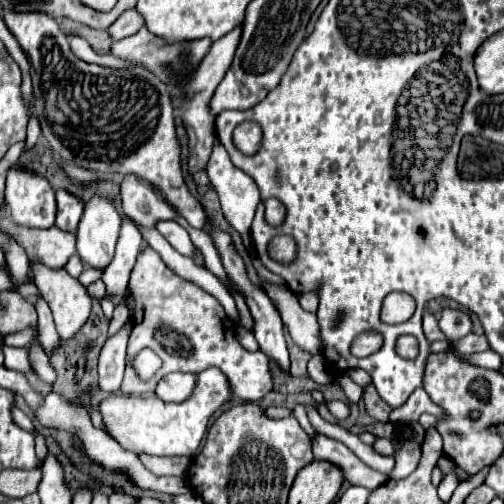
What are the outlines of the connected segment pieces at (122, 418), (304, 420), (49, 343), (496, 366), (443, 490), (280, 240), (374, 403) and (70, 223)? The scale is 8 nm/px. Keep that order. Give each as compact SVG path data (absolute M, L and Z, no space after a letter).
M206 368L198 374L194 394L182 402L172 404L156 396L122 396L110 394L100 404L100 414L106 424L106 432L116 438L124 448L132 452L146 452L152 456L194 456L210 422L210 416L232 398L228 390L228 378L216 368Z
M297 404L293 409L293 414L295 418L298 420L300 426L304 428L310 439L314 437L315 430L313 429L312 425L307 416L307 412L304 405Z
M38 296L38 302L34 304L36 306L36 312L38 312L38 326L40 326L40 344L46 348L46 350L54 350L58 346L58 332L54 328L54 320L52 320L52 312L50 312L50 306L48 302L44 302L42 296Z
M488 350L488 352L482 352L482 354L472 354L472 356L464 356L458 352L458 356L462 356L464 360L472 362L472 364L478 364L482 368L492 368L492 370L500 370L502 366L502 358L494 352L494 350Z
M450 470L446 476L442 476L442 482L438 484L438 496L444 502L448 502L450 496L452 496L452 492L456 490L456 486L458 486L458 474L454 470Z
M276 236L270 242L270 254L272 258L276 258L278 262L290 262L296 254L296 244L292 238L288 236Z
M374 384L364 386L362 400L364 400L366 412L368 412L376 422L382 422L382 424L388 424L388 422L390 422L390 412L392 412L392 408L376 394Z
M60 188L56 190L56 202L58 202L58 214L56 214L56 226L68 232L76 232L82 210L84 210L84 200L70 194L68 190Z

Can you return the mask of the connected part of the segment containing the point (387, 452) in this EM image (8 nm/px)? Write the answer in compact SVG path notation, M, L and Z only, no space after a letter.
M376 438L372 448L378 452L378 454L384 454L384 456L392 456L394 454L394 446L392 446L392 440L388 438Z

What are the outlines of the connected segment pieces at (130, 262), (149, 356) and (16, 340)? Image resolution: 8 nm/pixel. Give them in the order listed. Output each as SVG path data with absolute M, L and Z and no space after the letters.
M122 220L120 238L116 244L116 254L102 274L102 280L106 284L106 292L114 296L116 304L122 302L122 292L124 292L126 280L130 278L130 272L134 268L140 244L142 244L140 228L130 220Z
M140 350L140 354L130 360L130 364L140 380L150 380L162 366L160 356L154 350Z
M28 326L20 332L12 332L4 336L4 344L6 346L28 346L32 342L32 338L38 336L38 326Z

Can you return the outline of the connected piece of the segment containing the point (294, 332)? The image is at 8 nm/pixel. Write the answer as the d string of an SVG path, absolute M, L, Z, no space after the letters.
M264 284L266 294L276 302L284 326L288 328L292 340L306 352L310 354L322 354L322 346L320 346L320 330L318 330L318 322L316 322L316 314L302 310L302 306L298 304L298 296L292 294L286 286L272 286L272 284Z

